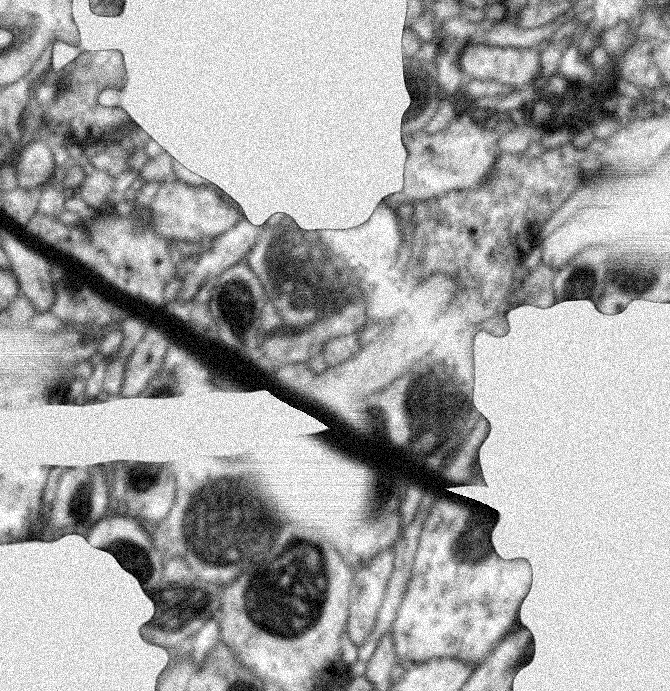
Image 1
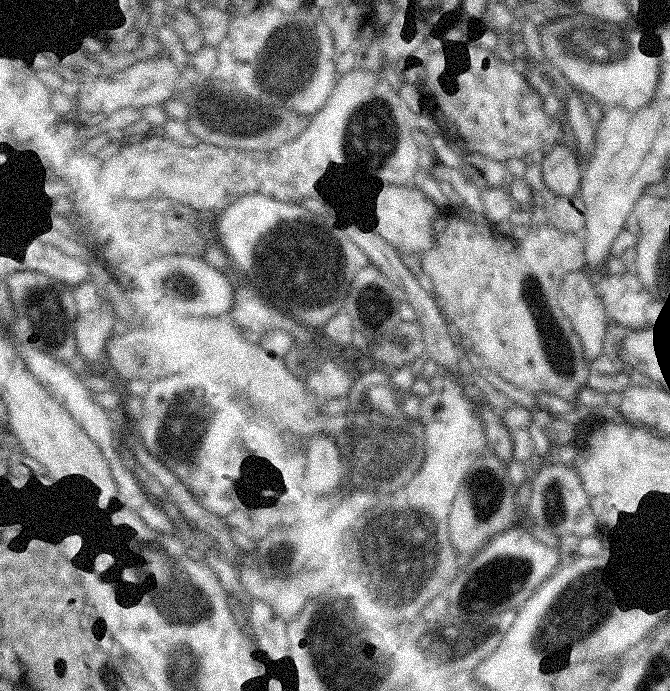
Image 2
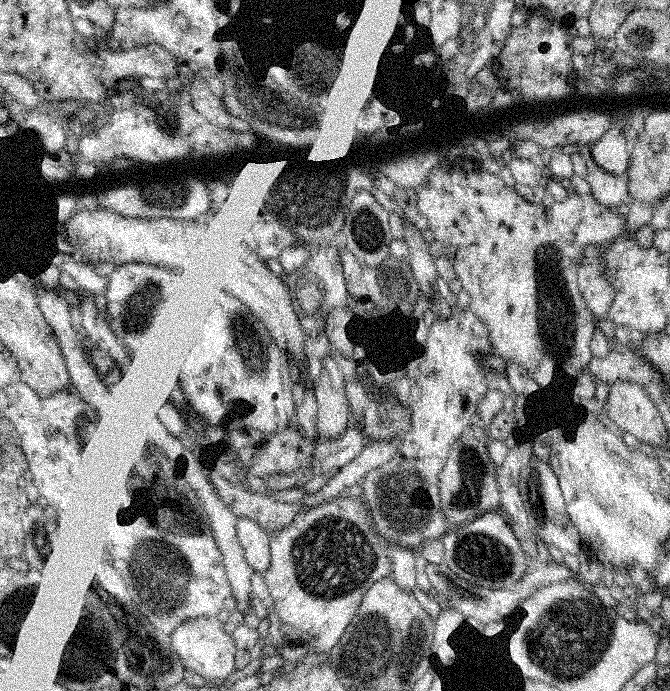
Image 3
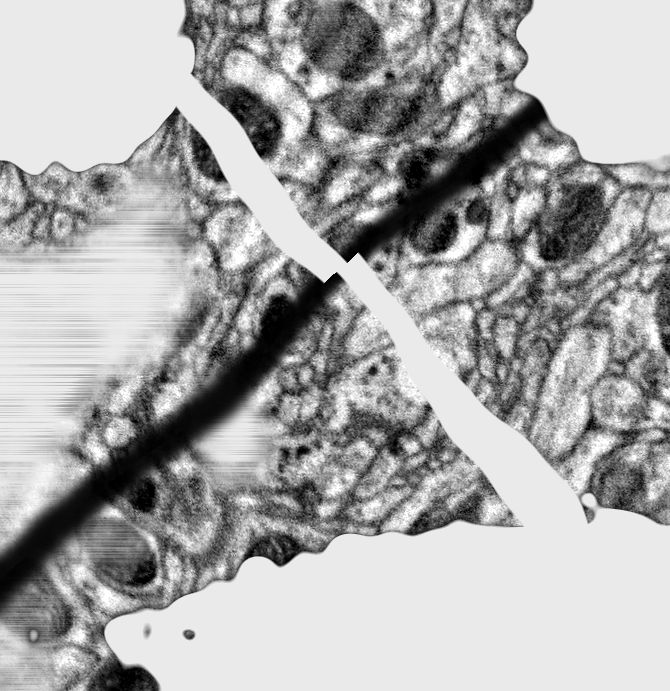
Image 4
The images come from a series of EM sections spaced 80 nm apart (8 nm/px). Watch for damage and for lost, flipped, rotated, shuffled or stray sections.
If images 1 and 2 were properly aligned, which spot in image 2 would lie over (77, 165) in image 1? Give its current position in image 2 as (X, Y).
(510, 177)

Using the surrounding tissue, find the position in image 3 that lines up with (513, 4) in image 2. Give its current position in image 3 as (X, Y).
(586, 48)

